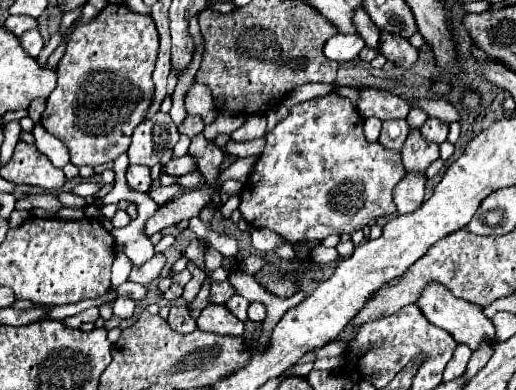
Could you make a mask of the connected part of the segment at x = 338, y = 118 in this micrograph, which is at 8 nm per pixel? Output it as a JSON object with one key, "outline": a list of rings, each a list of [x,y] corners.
{"outline":[[[327,94],[327,96],[321,96],[321,98],[313,98],[313,100],[307,100],[307,102],[301,102],[297,106],[293,106],[289,110],[289,116],[283,118],[267,136],[265,136],[267,144],[265,144],[265,150],[259,158],[259,166],[255,164],[249,180],[245,182],[243,190],[241,190],[241,214],[243,218],[253,226],[253,228],[269,228],[277,234],[281,234],[285,240],[289,240],[291,244],[297,244],[297,242],[321,242],[323,238],[327,238],[329,234],[351,234],[355,230],[361,230],[365,228],[371,220],[377,220],[377,218],[383,218],[383,216],[391,216],[395,214],[395,204],[393,204],[393,188],[395,184],[399,182],[399,178],[403,178],[405,174],[405,168],[403,168],[403,162],[401,162],[401,152],[397,150],[387,150],[383,148],[379,142],[371,144],[365,140],[363,136],[363,116],[353,108],[351,100],[349,98],[341,98],[337,94]]]}

